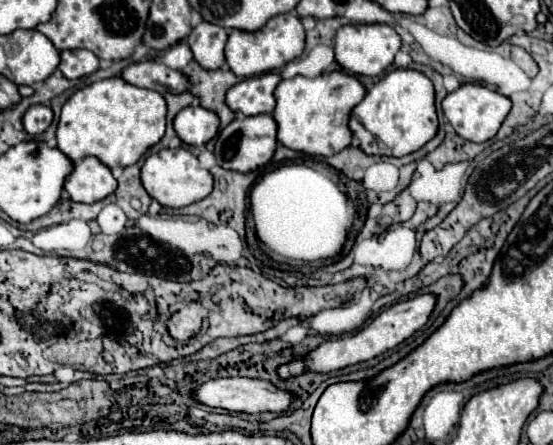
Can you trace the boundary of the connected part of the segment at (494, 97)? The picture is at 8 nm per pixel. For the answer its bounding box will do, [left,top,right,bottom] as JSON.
[441,84,511,142]

